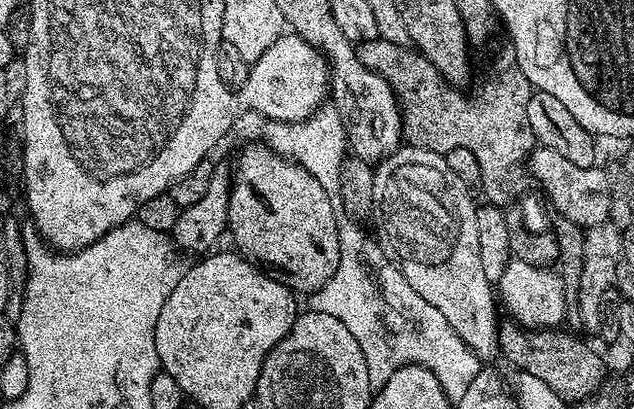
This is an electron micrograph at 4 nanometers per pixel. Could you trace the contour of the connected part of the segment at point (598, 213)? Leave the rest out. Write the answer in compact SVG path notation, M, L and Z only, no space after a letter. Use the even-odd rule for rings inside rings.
M539 146L533 148L526 163L531 179L540 183L541 190L548 195L549 202L556 207L560 218L574 222L585 230L609 223L612 214L613 185L608 184L608 176L600 166L574 166L574 162L562 158L562 154Z

